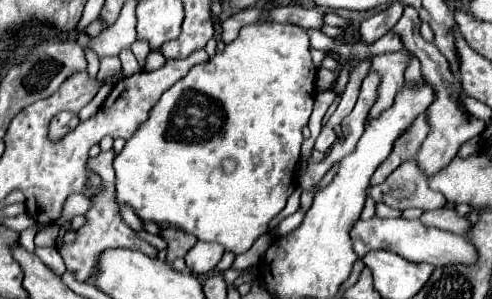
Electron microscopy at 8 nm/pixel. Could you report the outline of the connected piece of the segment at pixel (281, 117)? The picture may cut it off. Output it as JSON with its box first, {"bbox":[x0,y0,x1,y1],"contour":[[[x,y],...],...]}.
{"bbox":[113,24,317,254],"contour":[[[281,24],[243,26],[239,36],[235,38],[235,42],[227,44],[221,54],[215,54],[205,64],[193,66],[191,72],[183,80],[179,80],[175,86],[171,86],[171,90],[167,90],[161,96],[161,100],[157,102],[149,120],[143,126],[139,126],[139,130],[137,130],[137,134],[133,134],[133,138],[127,140],[125,148],[117,154],[117,158],[113,162],[113,168],[115,168],[115,174],[117,174],[117,202],[123,204],[123,206],[133,208],[133,212],[143,222],[149,220],[149,222],[169,224],[169,226],[181,228],[189,234],[195,234],[203,242],[217,242],[217,244],[225,246],[225,252],[233,252],[233,254],[245,252],[261,234],[267,232],[269,220],[285,208],[287,198],[293,194],[293,190],[297,186],[297,164],[299,164],[299,152],[301,152],[301,142],[303,142],[301,132],[303,132],[303,126],[311,118],[315,76],[317,76],[317,68],[315,68],[313,58],[311,58],[311,42],[309,42],[307,30],[303,30],[299,26],[293,26],[293,24],[289,24],[289,26],[281,26]]]}

